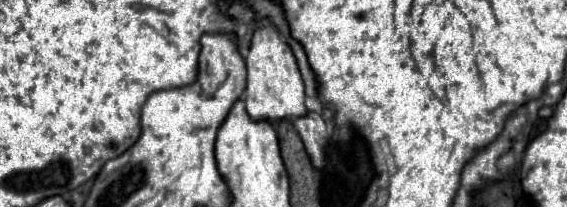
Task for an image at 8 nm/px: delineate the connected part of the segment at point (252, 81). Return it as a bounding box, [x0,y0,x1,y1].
[245,28,307,122]

